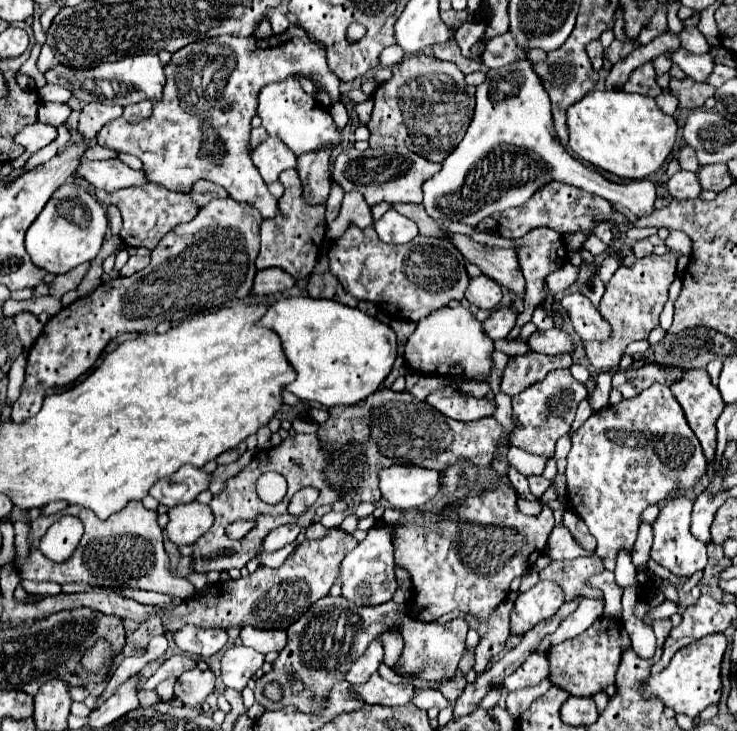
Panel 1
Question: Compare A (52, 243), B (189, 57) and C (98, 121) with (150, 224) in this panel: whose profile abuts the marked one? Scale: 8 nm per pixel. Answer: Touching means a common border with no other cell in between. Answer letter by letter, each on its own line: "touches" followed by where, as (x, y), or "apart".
A: touches (98, 201)
B: touches (166, 187)
C: apart

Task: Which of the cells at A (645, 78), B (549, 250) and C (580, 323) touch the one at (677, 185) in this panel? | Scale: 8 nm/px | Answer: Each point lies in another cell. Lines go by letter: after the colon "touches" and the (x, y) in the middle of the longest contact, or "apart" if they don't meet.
A: apart
B: apart
C: apart

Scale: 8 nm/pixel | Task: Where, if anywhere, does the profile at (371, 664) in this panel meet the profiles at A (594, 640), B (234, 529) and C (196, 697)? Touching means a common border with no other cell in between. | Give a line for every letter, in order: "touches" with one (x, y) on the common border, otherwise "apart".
A: apart
B: apart
C: apart

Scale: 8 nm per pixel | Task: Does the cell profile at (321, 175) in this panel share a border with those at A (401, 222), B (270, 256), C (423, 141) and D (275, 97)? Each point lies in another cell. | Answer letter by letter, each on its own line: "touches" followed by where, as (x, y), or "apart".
A: apart
B: touches (303, 190)
C: apart
D: touches (317, 150)

